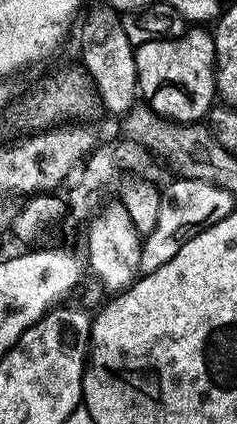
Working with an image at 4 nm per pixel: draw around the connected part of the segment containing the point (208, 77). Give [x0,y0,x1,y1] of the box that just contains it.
[135,28,218,124]

